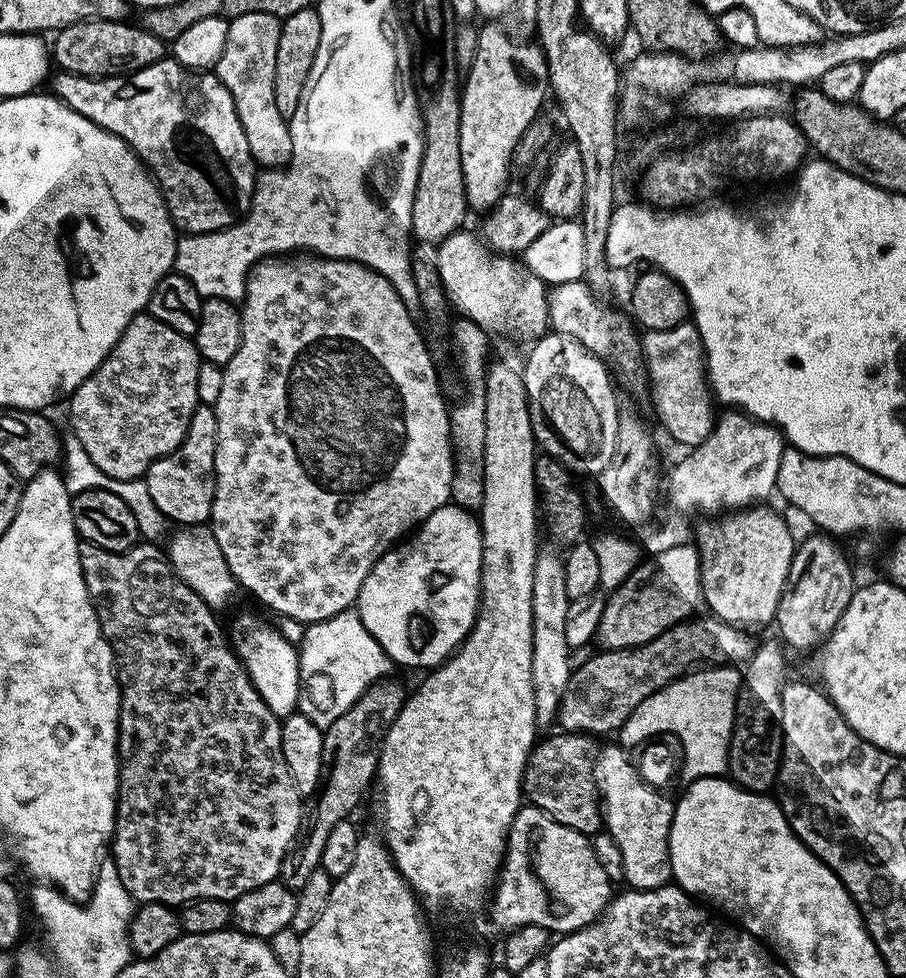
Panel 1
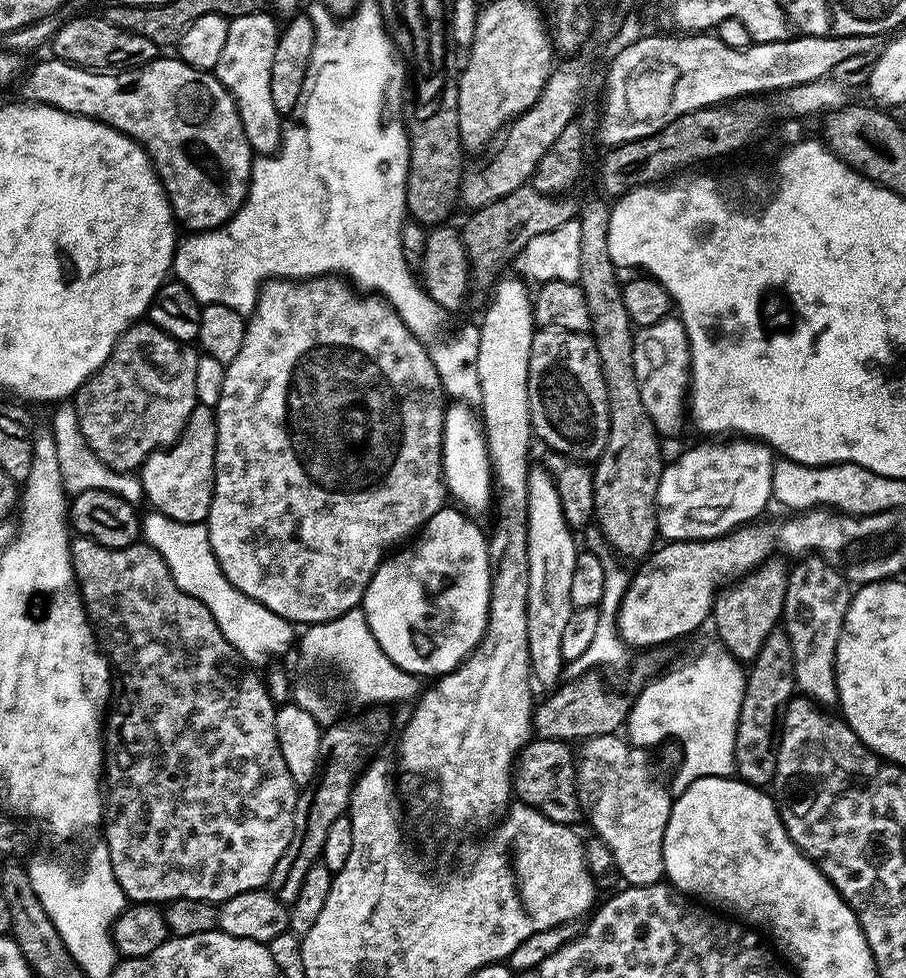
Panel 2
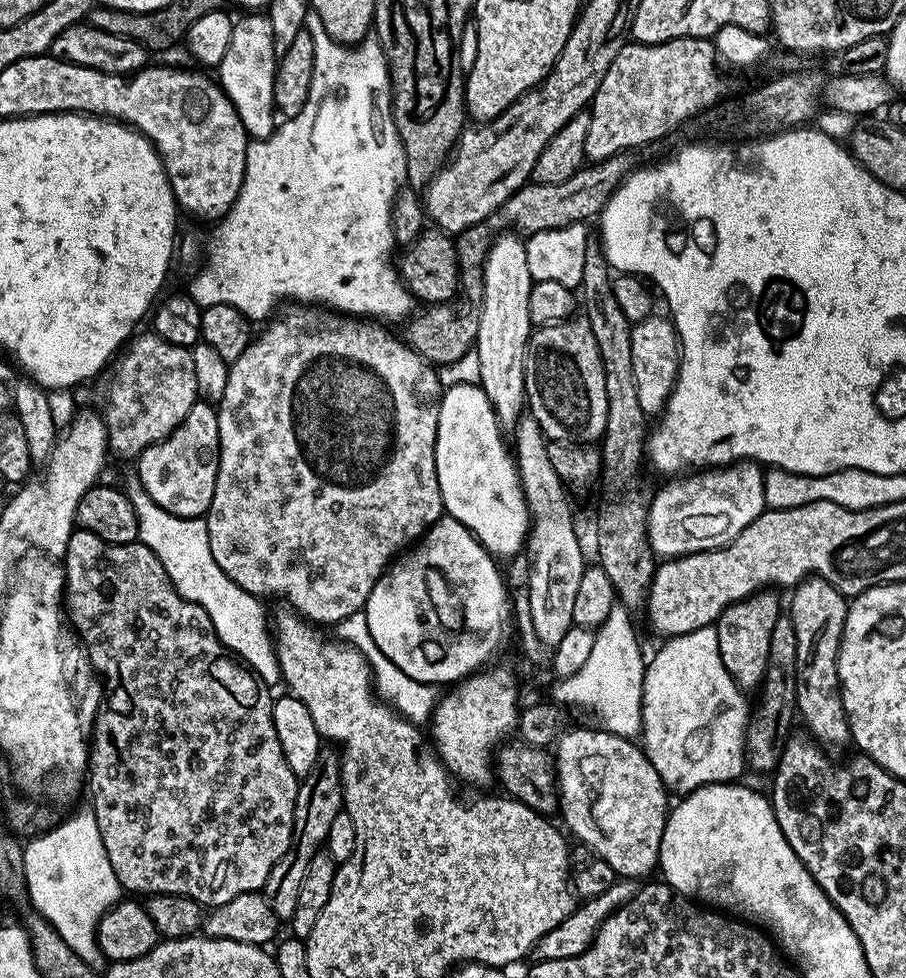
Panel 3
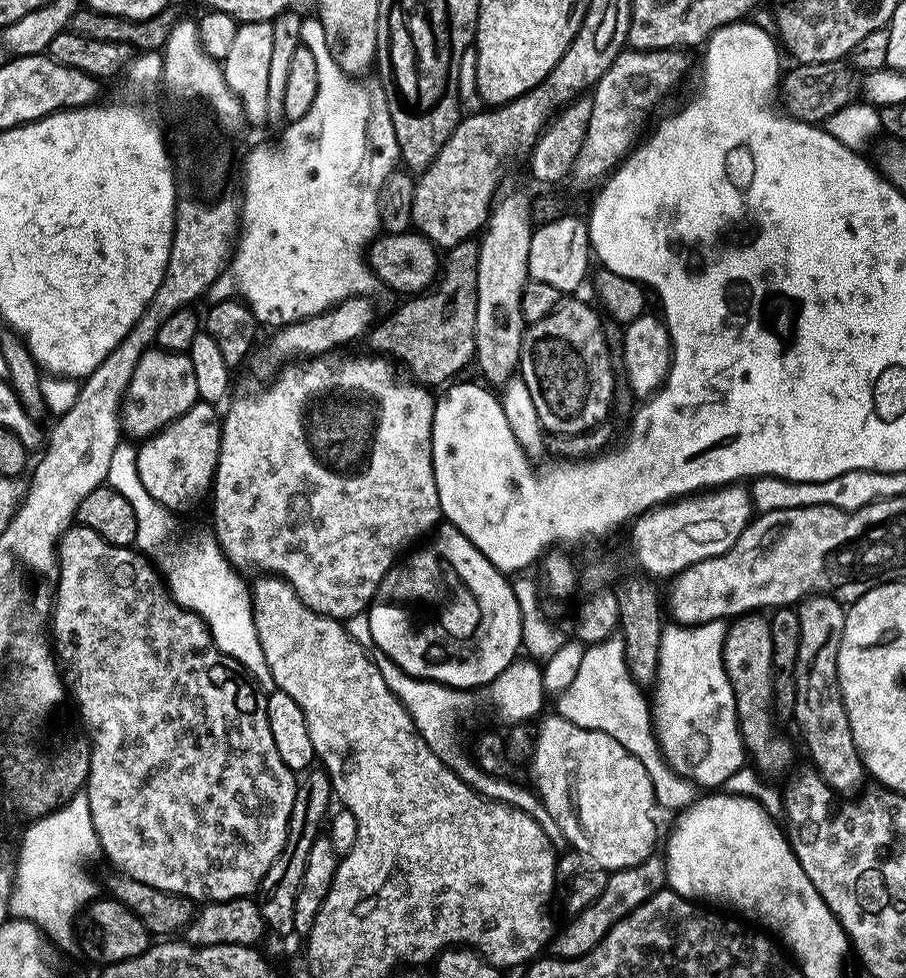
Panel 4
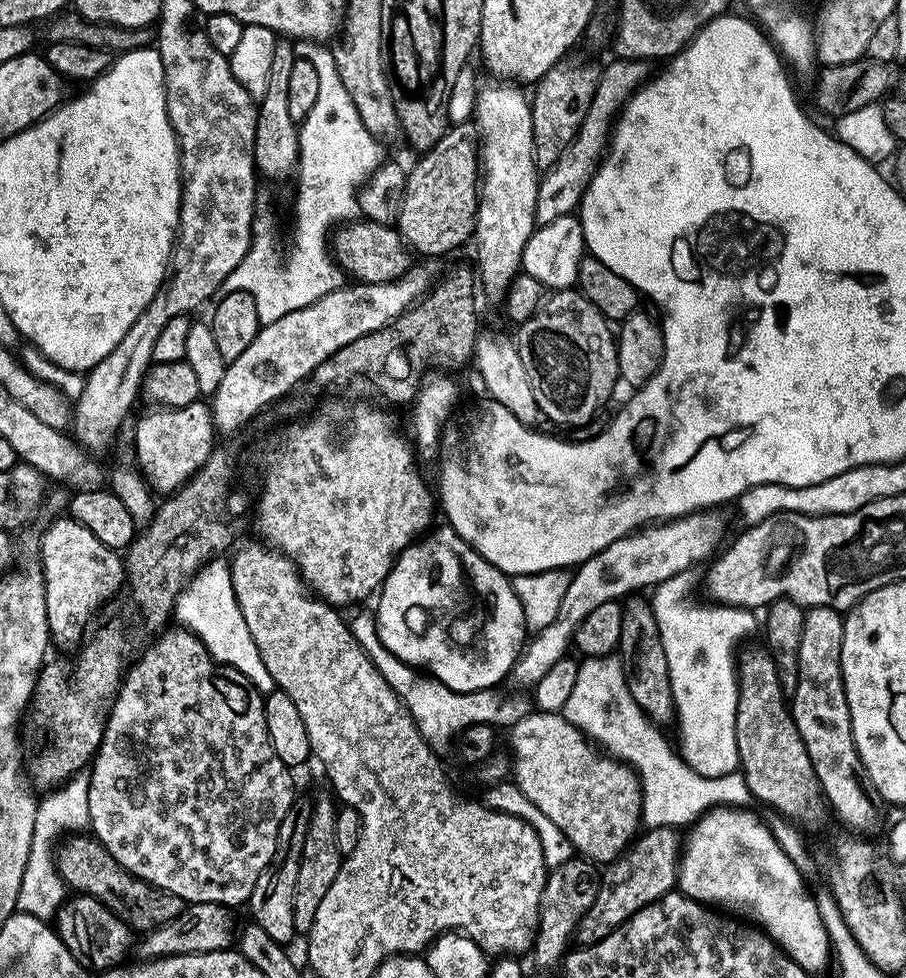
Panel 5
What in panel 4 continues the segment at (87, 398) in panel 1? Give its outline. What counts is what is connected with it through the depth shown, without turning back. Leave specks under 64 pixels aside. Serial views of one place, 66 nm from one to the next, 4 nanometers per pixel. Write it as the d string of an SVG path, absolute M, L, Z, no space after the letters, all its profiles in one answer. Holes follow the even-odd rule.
M153 346L145 352L132 375L128 394L120 413L120 426L125 437L143 442L160 432L170 422L182 418L200 400L194 375L194 362L187 352L167 352Z

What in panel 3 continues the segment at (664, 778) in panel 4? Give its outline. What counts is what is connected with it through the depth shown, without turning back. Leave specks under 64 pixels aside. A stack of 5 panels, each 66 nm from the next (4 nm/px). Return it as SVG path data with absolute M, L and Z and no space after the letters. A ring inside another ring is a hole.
M616 603L611 608L604 623L600 624L595 631L593 649L590 650L588 661L578 670L578 674L559 677L554 680L549 696L557 705L574 704L588 712L592 712L599 727L603 731L614 733L618 737L626 737L634 740L641 735L641 698L644 696L644 669L646 667L645 657L642 658L642 650L632 626L632 614L621 603Z

